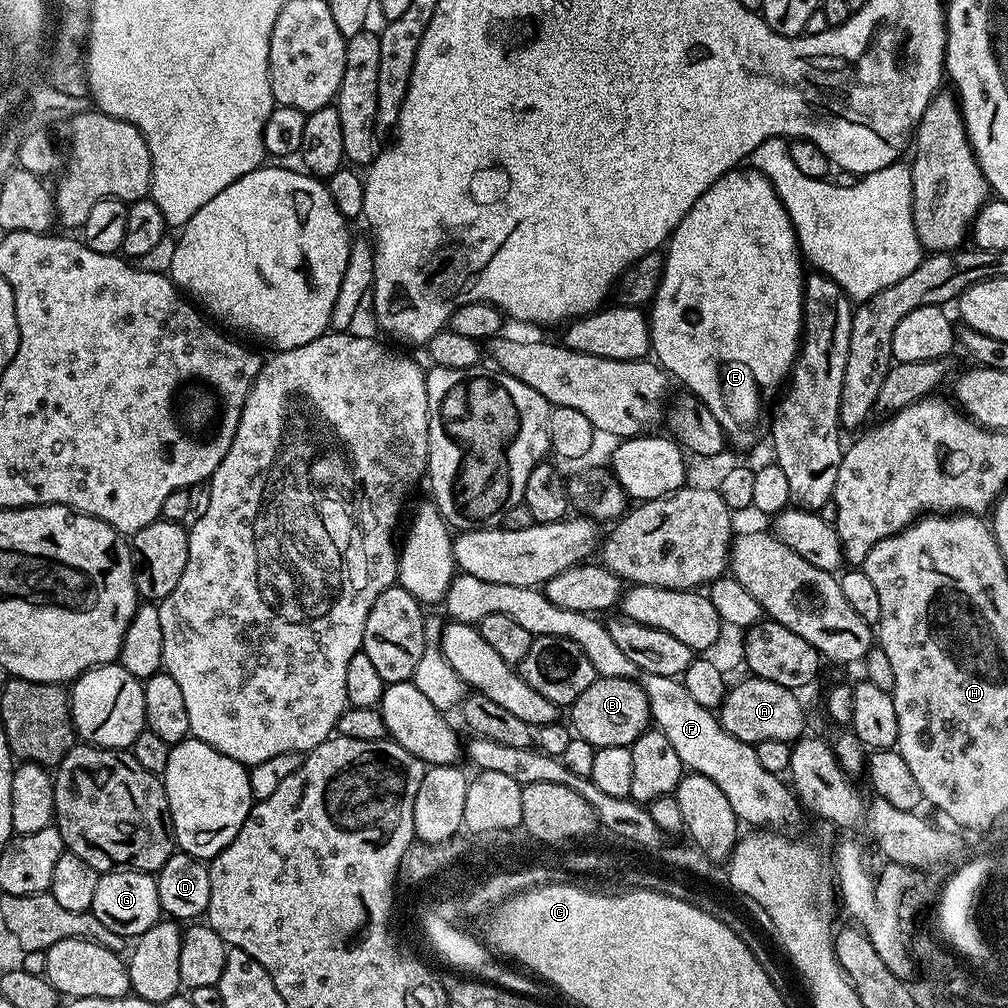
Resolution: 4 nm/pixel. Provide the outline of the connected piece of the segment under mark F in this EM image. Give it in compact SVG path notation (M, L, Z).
M456 574L453 577L442 604L443 607L448 607L449 617L452 620L461 620L467 624L479 625L480 620L487 618L489 614L507 614L509 618L514 618L514 622L530 630L534 638L538 636L570 638L570 642L582 646L586 658L590 658L594 666L597 677L626 678L627 680L636 680L638 677L638 682L644 687L644 693L648 699L648 714L651 723L662 734L666 734L670 746L674 746L678 758L682 758L688 772L697 772L710 778L710 782L714 782L714 786L718 786L718 790L726 794L726 798L730 801L730 810L734 810L737 821L744 823L745 820L746 823L752 824L748 826L755 826L760 830L788 830L784 828L792 828L799 822L802 805L795 791L785 781L784 785L780 781L783 779L777 773L766 770L760 765L755 747L734 738L734 734L726 731L720 725L717 713L713 709L698 706L698 701L690 695L690 690L686 690L683 679L641 672L626 654L622 654L621 647L614 642L614 639L610 638L603 619L597 618L593 613L582 612L579 607L574 610L562 610L562 606L554 606L554 602L550 602L550 598L539 587L506 586L506 582L486 582L482 578L463 574Z

